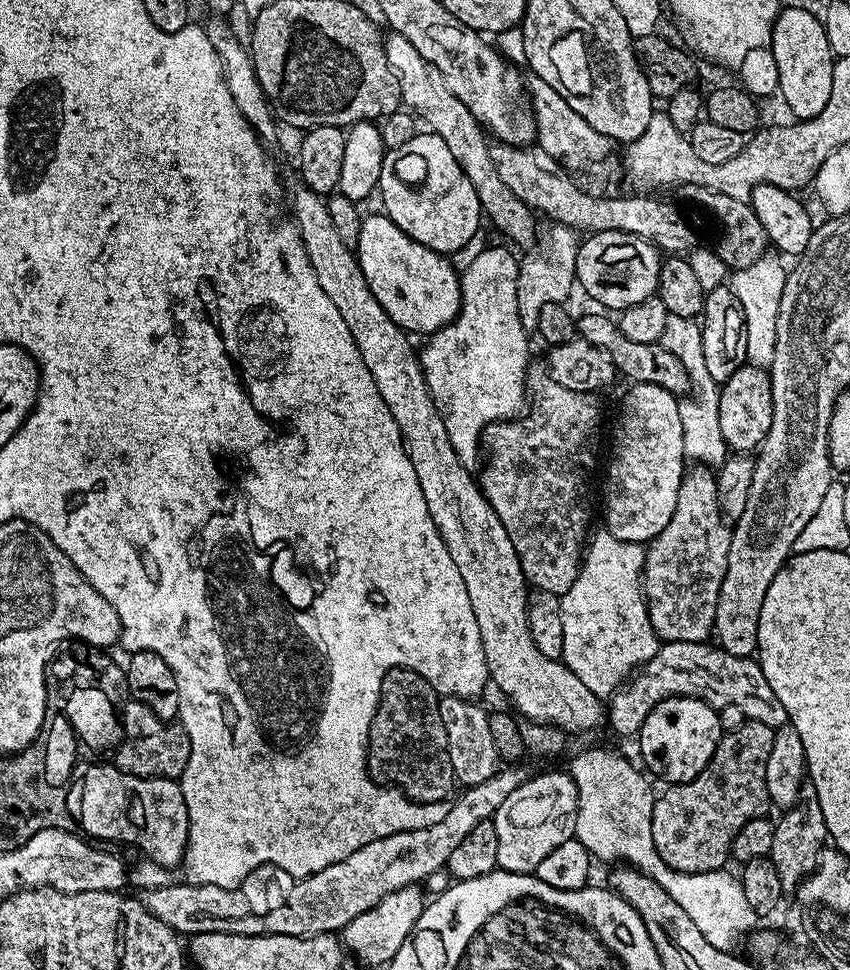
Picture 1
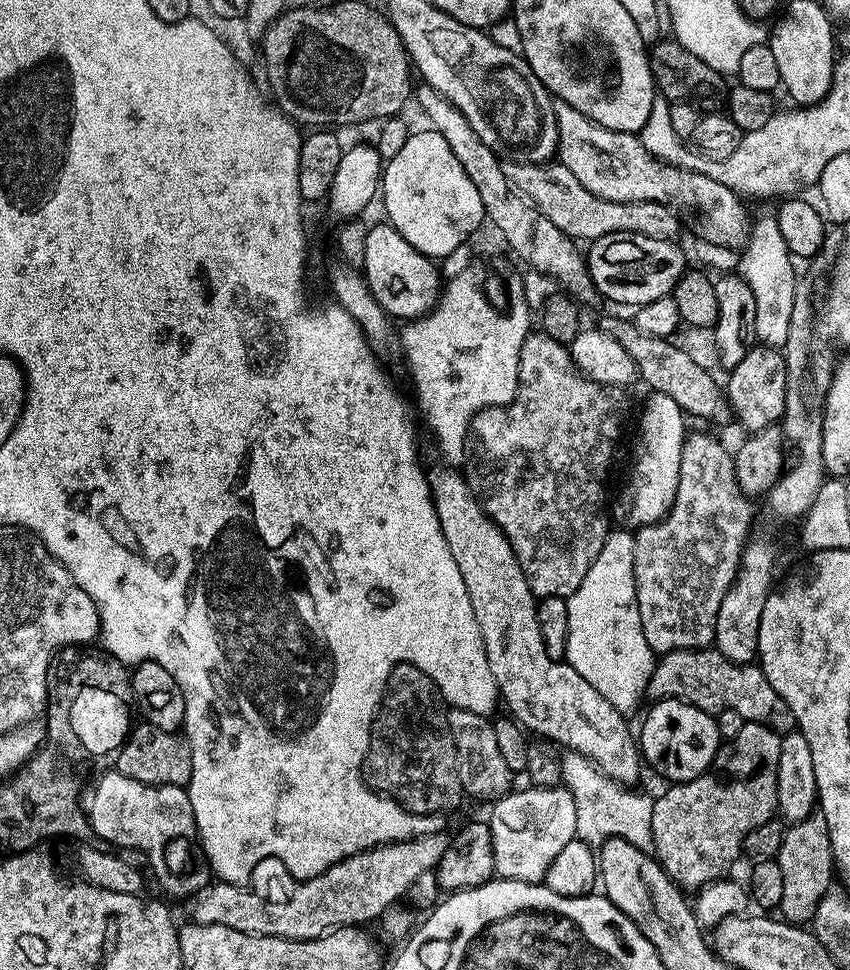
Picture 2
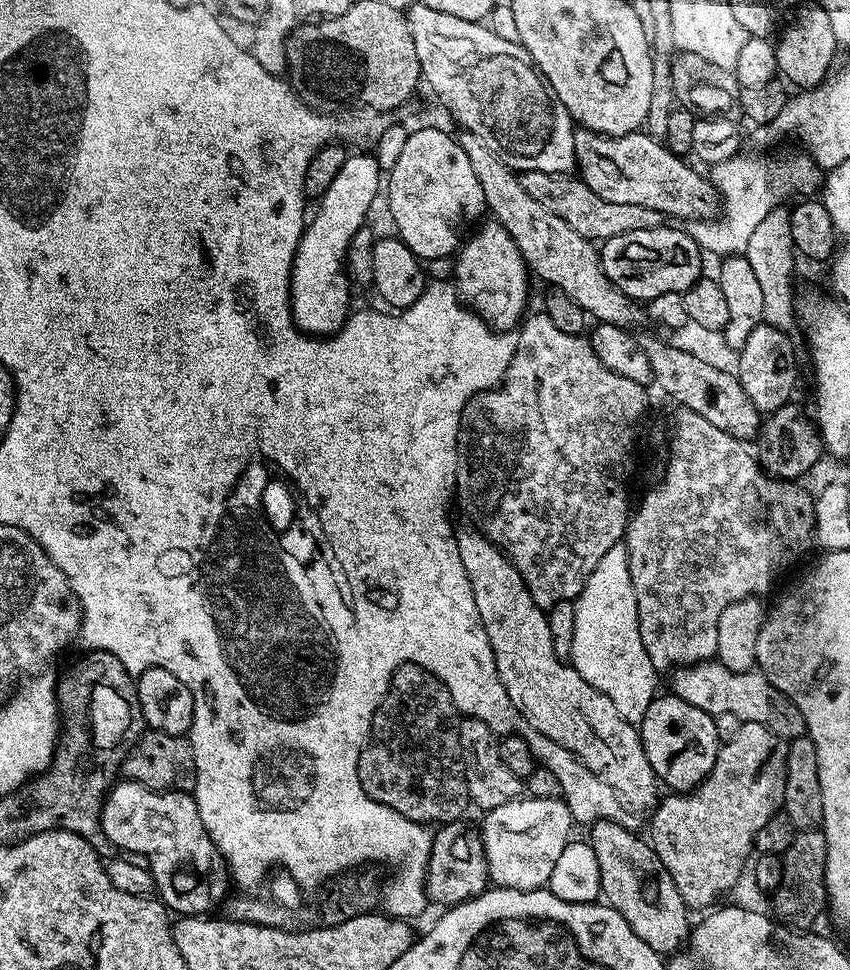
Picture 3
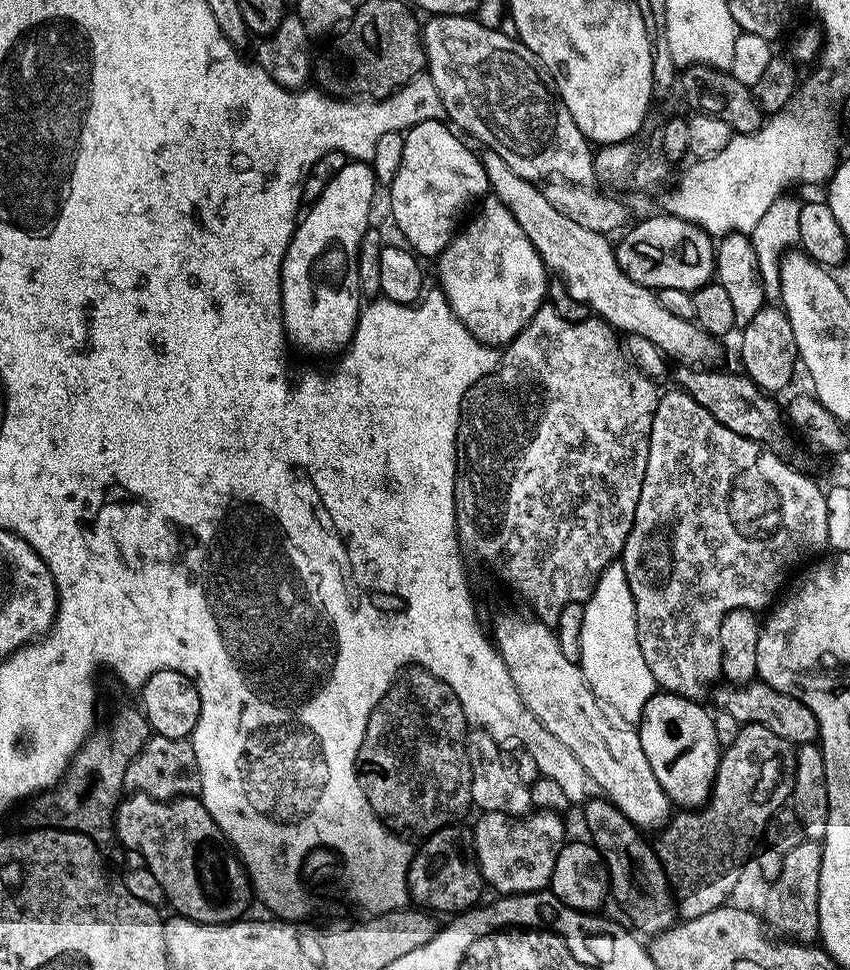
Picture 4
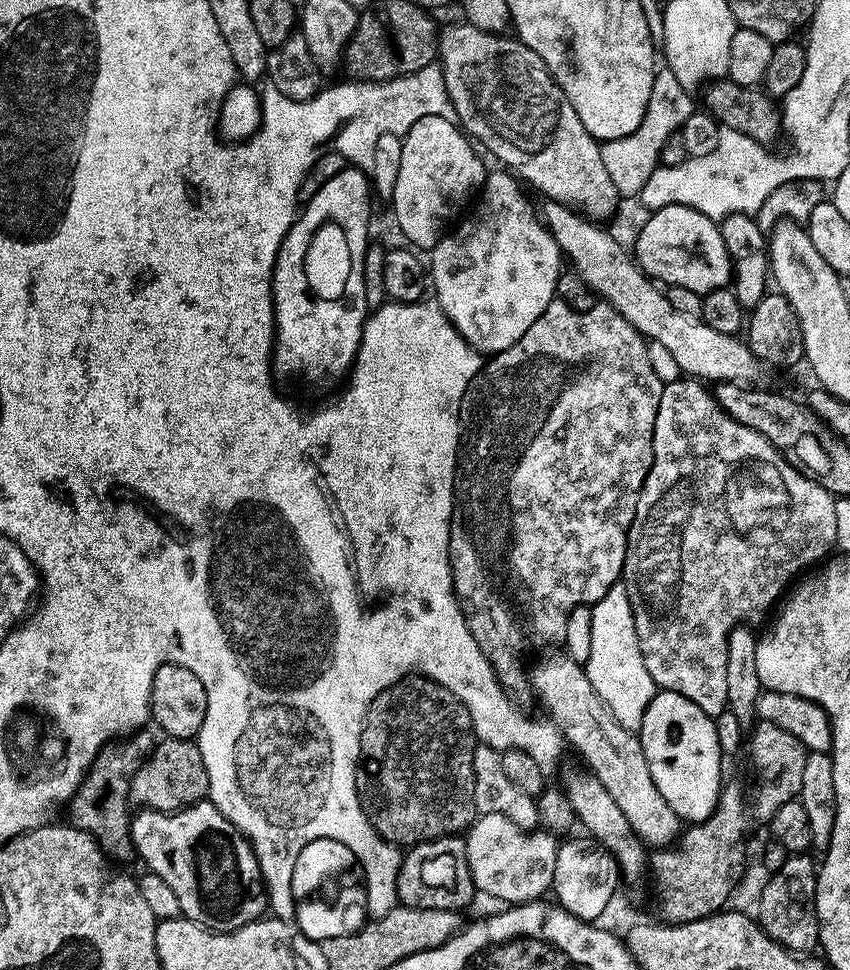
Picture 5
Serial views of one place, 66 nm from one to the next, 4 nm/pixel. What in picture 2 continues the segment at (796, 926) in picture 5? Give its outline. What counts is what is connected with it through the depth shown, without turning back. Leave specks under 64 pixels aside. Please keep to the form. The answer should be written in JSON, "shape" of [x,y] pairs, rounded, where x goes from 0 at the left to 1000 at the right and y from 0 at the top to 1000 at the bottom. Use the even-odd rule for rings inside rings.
{"shape":[[[958,835],[948,843],[928,848],[922,856],[918,879],[911,885],[920,897],[920,930],[915,937],[916,943],[926,952],[949,954],[962,930],[981,909],[976,856],[972,852],[969,838]]]}

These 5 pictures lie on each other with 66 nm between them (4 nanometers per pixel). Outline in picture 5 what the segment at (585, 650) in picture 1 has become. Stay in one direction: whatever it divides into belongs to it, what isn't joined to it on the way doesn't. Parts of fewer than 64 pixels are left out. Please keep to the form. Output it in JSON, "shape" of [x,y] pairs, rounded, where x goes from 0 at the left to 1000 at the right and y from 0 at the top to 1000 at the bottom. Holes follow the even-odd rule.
{"shape":[[[733,601],[718,604],[706,620],[695,624],[695,629],[694,678],[689,686],[694,707],[699,707],[720,739],[738,755],[748,755],[755,748],[760,728],[765,728],[774,710],[765,699],[765,691],[760,691],[760,682],[755,682],[755,670],[746,649],[746,633]]]}

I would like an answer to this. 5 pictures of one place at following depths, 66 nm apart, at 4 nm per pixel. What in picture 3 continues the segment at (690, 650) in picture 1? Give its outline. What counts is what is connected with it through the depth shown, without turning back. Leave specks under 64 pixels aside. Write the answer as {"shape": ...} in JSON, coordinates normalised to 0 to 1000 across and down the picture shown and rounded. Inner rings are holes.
{"shape":[[[829,682],[796,687],[789,690],[788,697],[791,697],[789,716],[812,724],[812,728],[821,728],[821,732],[833,735],[839,740],[845,736],[864,736],[873,744],[892,744],[896,748],[901,748],[911,758],[920,760],[924,765],[931,765],[940,759],[947,758],[944,732],[939,732],[939,728],[934,728],[932,721],[919,715],[893,691],[865,693],[864,691],[854,691],[854,687],[849,687],[845,682]]]}

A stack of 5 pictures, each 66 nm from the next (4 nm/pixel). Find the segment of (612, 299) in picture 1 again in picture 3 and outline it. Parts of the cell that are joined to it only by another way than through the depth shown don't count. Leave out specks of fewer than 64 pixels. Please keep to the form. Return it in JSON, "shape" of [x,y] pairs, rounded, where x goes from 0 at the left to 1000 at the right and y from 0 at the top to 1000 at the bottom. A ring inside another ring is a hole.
{"shape":[[[804,234],[761,235],[741,237],[705,253],[706,273],[713,287],[732,303],[746,311],[761,311],[785,301],[804,302],[816,290],[825,288],[824,265],[826,259],[816,245]]]}

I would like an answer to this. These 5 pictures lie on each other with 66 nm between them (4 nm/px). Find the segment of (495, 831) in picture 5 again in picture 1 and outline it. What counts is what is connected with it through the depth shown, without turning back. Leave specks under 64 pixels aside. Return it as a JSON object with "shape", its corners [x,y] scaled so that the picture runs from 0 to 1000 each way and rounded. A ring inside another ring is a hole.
{"shape":[[[667,795],[640,796],[618,804],[591,831],[581,842],[586,856],[585,896],[591,899],[629,900],[633,889],[642,885],[661,868],[674,865],[678,860],[680,839],[680,814],[678,806]]]}

